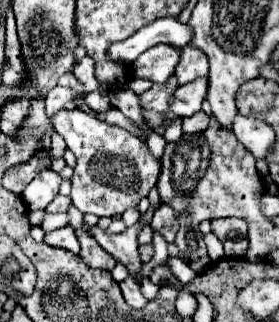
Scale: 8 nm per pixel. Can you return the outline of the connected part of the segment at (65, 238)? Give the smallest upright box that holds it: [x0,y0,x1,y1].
[44,224,80,254]

